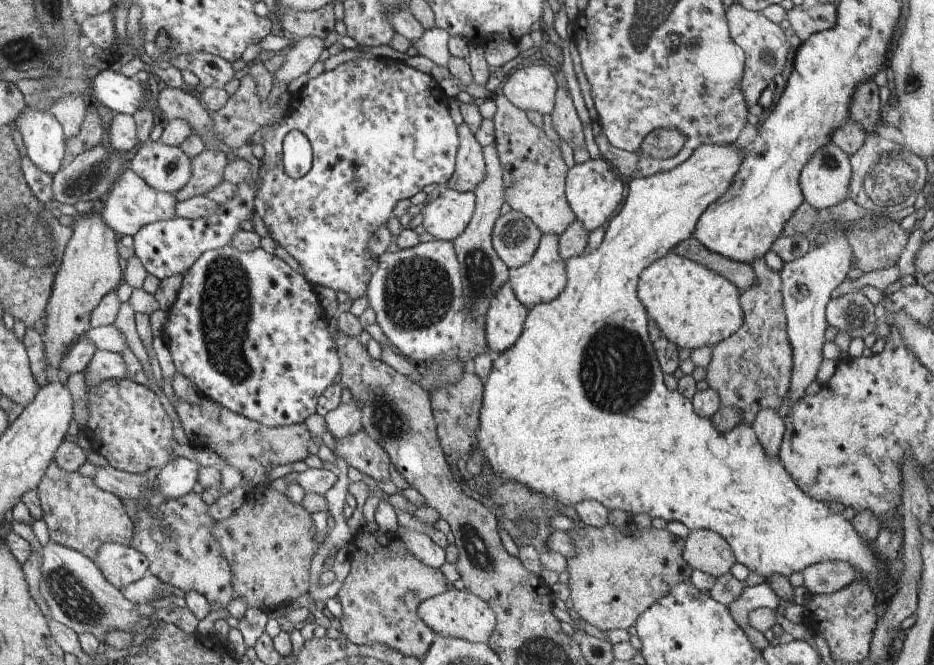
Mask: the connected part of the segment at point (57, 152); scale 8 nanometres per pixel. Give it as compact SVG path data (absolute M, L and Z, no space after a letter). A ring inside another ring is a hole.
M25 107L15 117L13 124L21 134L27 158L39 170L53 175L61 168L65 138L61 125L53 115L33 107Z

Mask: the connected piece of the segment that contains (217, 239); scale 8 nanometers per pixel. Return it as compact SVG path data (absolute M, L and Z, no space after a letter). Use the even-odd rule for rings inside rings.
M261 164L254 182L249 183L250 178L245 178L237 185L238 190L233 198L228 202L218 204L218 207L206 218L191 220L173 216L166 221L155 221L143 225L137 230L132 236L132 247L134 255L143 265L146 274L152 274L160 280L171 275L184 275L203 253L227 245L231 237L239 230L239 224L243 220L251 220L255 214L254 198L263 171Z

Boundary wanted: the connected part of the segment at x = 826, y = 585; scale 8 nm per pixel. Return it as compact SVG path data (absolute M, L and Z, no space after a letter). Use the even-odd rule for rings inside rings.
M821 561L802 570L802 579L809 594L831 594L856 578L856 570L847 562Z

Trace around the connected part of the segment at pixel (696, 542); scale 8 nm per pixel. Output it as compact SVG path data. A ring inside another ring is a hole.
M692 530L684 539L682 559L692 568L716 579L733 566L731 547L716 532Z

